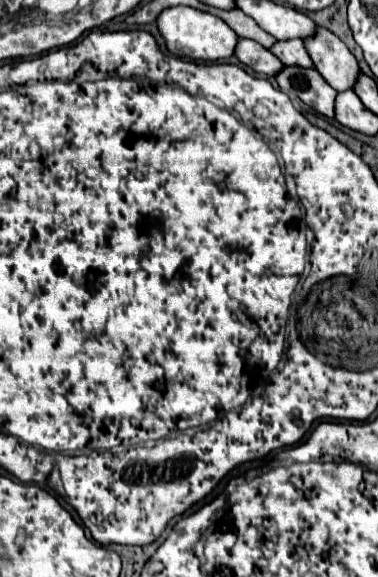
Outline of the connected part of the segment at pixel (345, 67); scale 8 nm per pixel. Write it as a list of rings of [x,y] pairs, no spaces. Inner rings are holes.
[[[318,28],[314,38],[304,40],[314,68],[338,92],[352,90],[360,78],[360,68],[346,44],[326,28]]]

